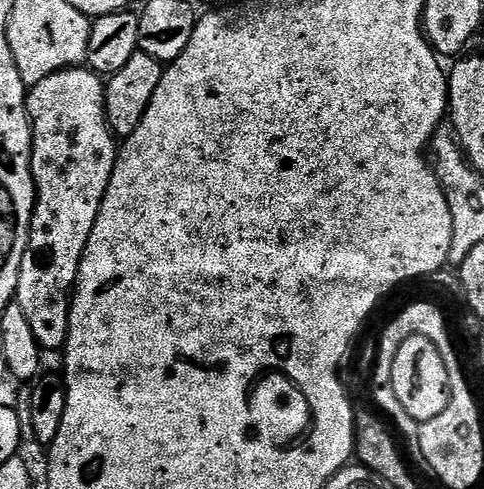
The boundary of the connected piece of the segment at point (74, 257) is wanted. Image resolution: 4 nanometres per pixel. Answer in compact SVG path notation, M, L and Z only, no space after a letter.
M90 67L61 69L36 83L28 93L30 120L34 127L32 171L36 204L30 228L30 246L20 271L17 304L28 315L32 331L43 350L65 350L70 334L70 303L78 283L78 272L88 239L96 227L100 207L120 156L120 145L106 118L106 86L103 78Z

